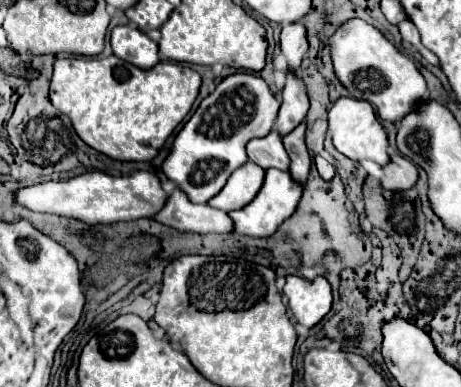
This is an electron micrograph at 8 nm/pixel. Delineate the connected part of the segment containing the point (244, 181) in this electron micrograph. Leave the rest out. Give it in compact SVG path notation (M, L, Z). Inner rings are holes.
M247 162L229 176L225 188L217 196L213 196L207 204L223 212L245 208L261 190L263 178L265 178L265 172L257 168L257 164Z

